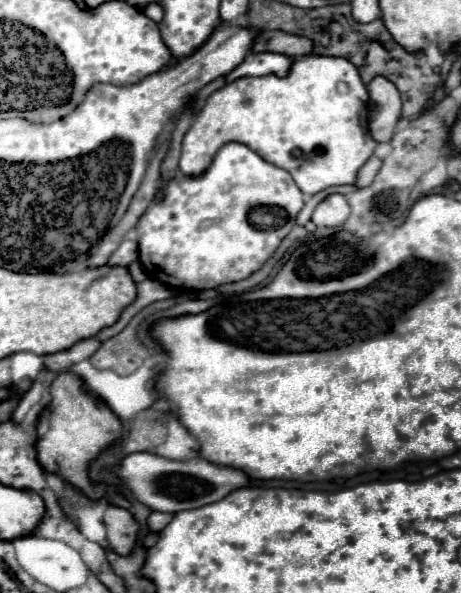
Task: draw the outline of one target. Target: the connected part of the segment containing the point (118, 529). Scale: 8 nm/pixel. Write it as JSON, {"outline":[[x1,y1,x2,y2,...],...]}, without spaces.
{"outline":[[108,505,104,511,104,525,112,551,116,551,118,555,130,555,138,535,138,523,134,521,132,513,122,507]]}

